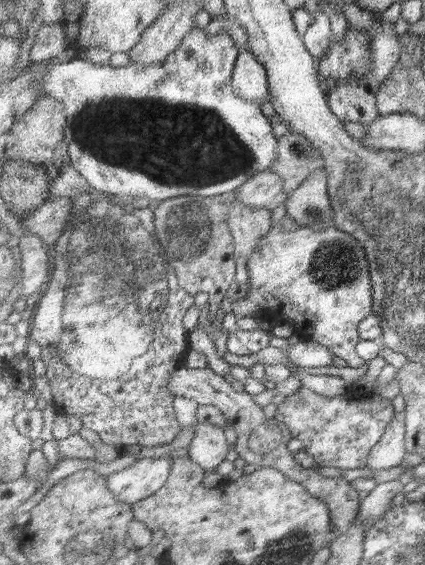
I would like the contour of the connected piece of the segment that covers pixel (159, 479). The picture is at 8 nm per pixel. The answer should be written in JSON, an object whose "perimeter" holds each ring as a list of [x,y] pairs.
{"perimeter":[[[137,458],[136,462],[120,472],[112,472],[108,478],[110,490],[117,494],[117,498],[133,505],[157,494],[170,478],[173,459]]]}

